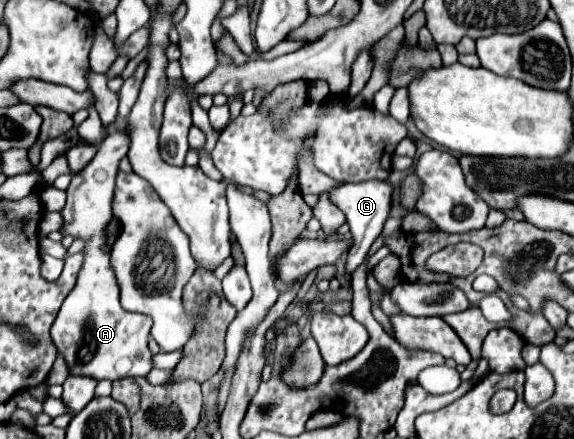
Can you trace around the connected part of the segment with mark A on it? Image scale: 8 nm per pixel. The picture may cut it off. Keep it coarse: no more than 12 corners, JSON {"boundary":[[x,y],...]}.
{"boundary":[[131,125],[71,179],[83,267],[51,339],[71,375],[147,375],[151,317],[119,303],[107,225]]}

